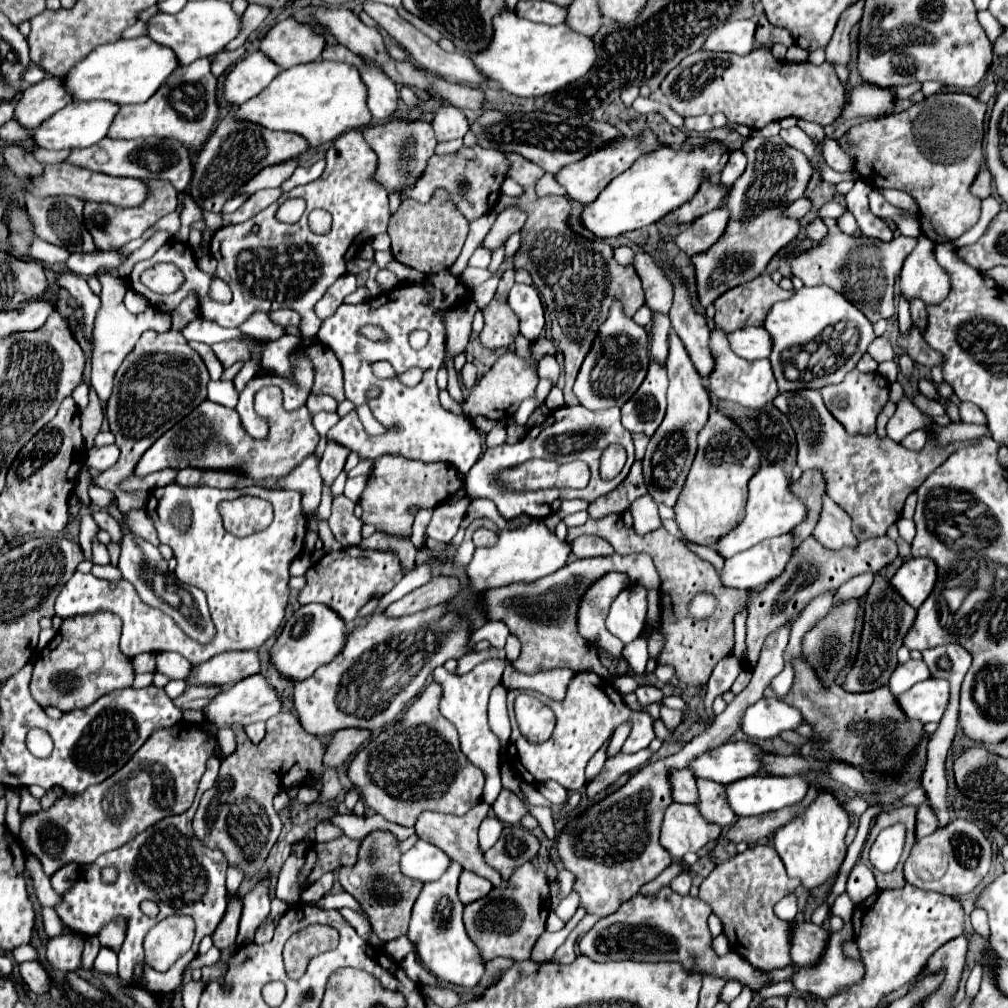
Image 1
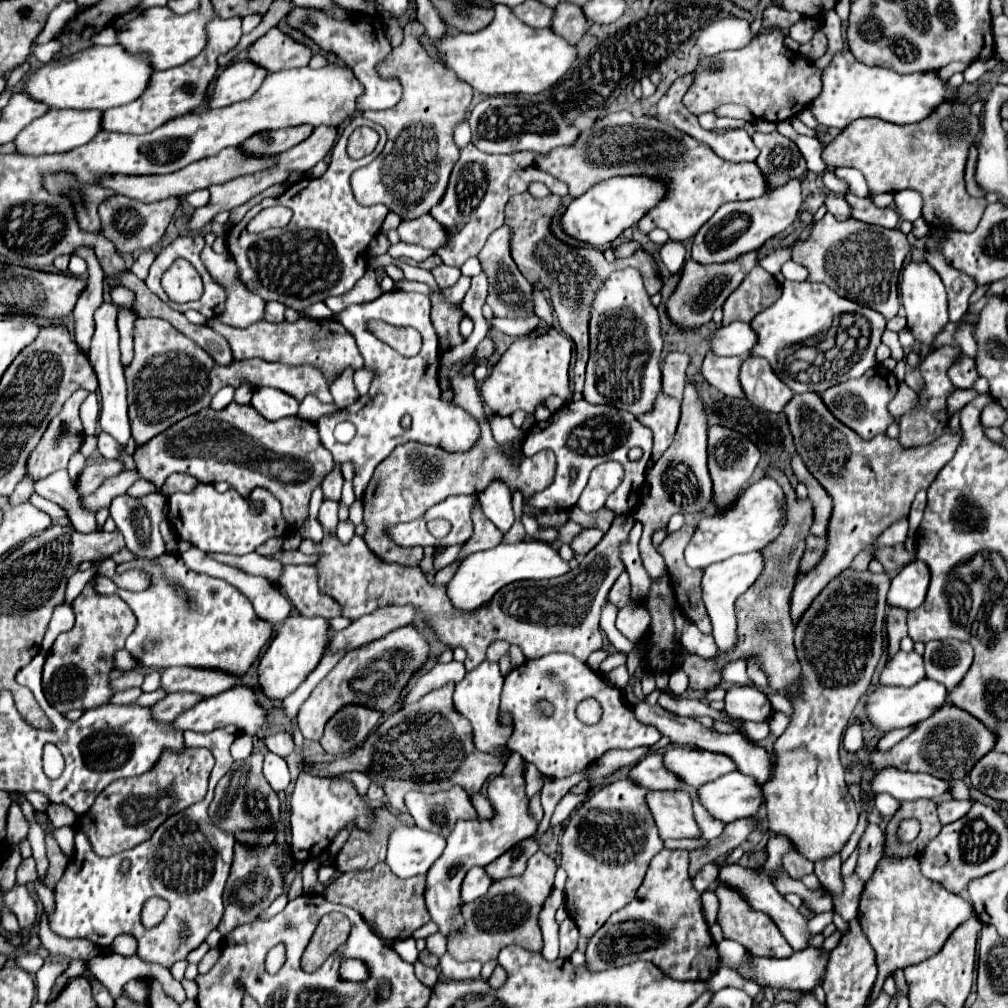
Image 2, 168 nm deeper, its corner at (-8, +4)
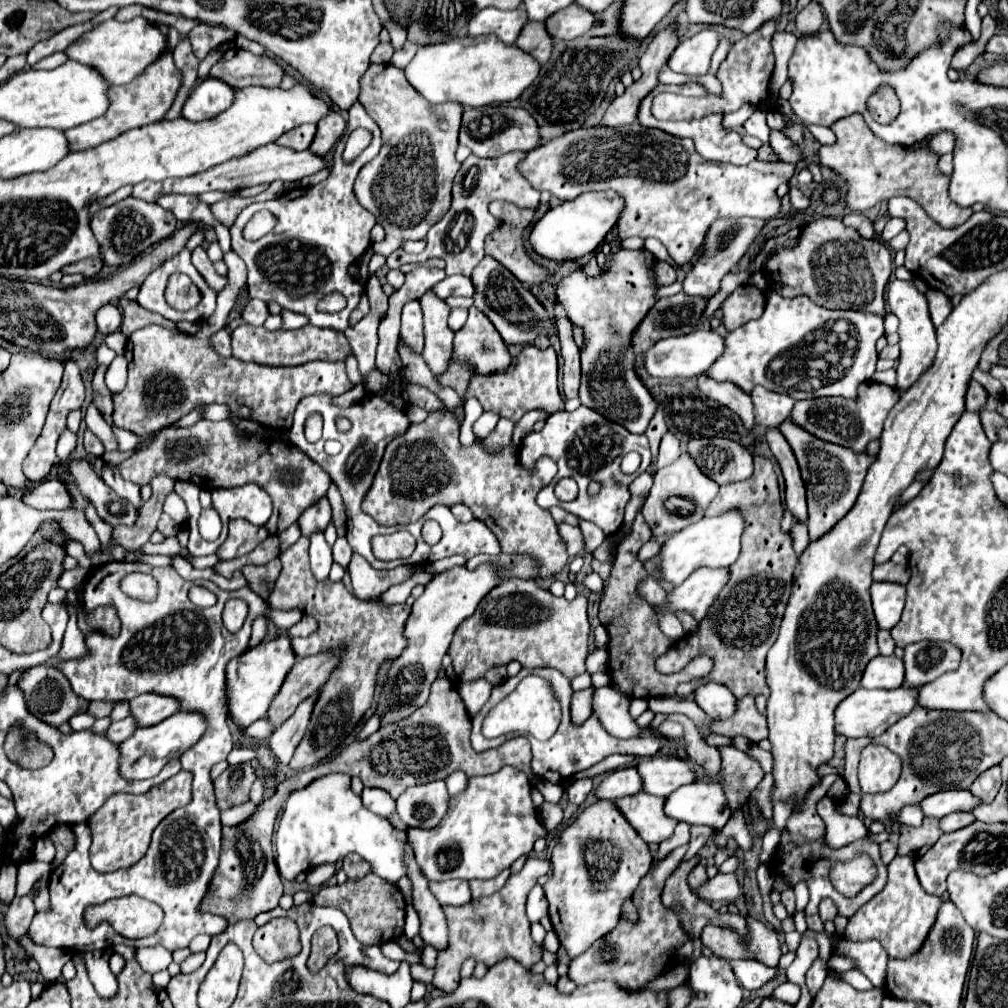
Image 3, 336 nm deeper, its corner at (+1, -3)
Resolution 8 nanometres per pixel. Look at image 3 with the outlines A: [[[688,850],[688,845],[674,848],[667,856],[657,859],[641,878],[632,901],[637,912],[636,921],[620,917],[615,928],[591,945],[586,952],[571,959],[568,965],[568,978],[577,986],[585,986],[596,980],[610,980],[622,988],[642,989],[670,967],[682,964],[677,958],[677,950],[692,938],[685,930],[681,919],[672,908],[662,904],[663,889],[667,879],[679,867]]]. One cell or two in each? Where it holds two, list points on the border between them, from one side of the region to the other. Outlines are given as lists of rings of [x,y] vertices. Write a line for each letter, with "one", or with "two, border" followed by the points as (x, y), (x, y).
A: one

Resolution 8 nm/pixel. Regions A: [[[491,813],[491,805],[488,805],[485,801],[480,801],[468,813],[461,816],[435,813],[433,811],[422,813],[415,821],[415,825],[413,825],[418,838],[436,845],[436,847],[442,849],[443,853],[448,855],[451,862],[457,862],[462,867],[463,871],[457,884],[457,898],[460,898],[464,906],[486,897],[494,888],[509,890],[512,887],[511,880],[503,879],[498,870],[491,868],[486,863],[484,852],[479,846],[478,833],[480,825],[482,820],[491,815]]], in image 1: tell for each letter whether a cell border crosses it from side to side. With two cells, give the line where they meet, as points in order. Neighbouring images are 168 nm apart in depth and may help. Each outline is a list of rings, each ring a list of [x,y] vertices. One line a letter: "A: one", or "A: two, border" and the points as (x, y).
A: two, border (463, 870), (472, 870), (484, 876), (494, 887)

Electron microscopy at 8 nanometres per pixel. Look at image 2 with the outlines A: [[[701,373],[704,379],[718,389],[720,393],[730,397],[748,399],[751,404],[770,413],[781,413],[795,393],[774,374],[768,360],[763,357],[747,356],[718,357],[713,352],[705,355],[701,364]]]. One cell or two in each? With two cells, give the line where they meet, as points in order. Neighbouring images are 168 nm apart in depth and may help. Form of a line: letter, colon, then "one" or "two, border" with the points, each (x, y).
A: two, border (745, 358), (741, 362), (738, 374), (738, 382), (745, 397)

